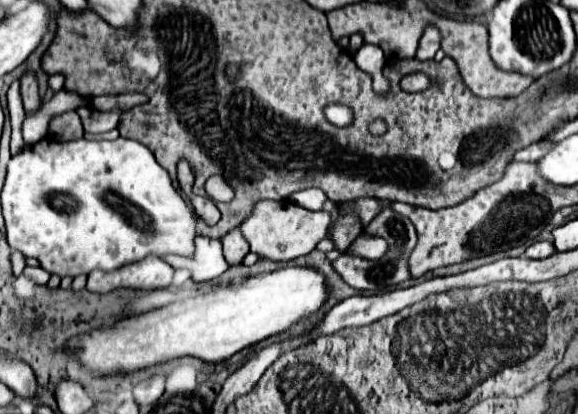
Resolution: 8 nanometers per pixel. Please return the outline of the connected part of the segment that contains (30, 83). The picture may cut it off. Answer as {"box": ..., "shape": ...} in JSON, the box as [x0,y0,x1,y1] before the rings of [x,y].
{"box":[21,74,41,112],"shape":[[[25,74],[21,78],[21,98],[23,98],[25,112],[37,112],[37,108],[41,106],[39,90],[37,90],[37,80],[35,80],[33,74]]]}

